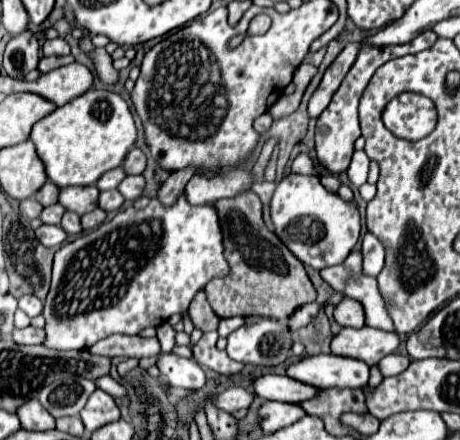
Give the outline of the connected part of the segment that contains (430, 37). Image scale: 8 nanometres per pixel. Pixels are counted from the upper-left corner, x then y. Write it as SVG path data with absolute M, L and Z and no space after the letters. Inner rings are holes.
M430 29L422 35L418 35L416 39L412 39L406 45L398 45L398 47L370 47L364 43L364 47L360 47L360 53L352 65L352 69L348 71L348 75L344 77L340 89L334 93L332 103L328 105L328 109L318 117L318 125L316 125L316 155L320 165L324 165L328 171L332 173L342 173L348 169L352 153L354 153L354 141L360 137L360 121L358 121L358 103L362 97L362 91L366 89L370 77L374 75L374 71L384 65L386 61L394 59L394 57L404 57L404 55L412 55L418 51L424 51L428 47L432 47L436 43L438 35Z

